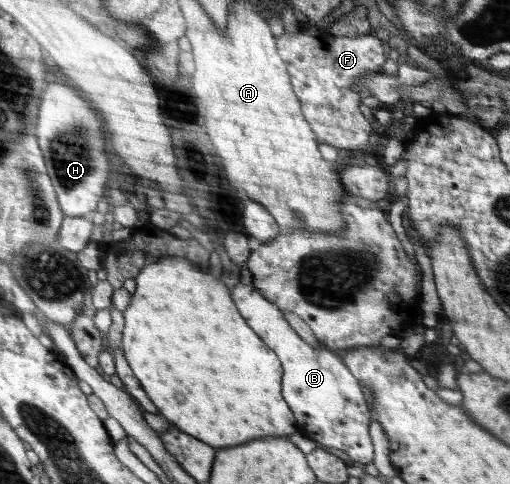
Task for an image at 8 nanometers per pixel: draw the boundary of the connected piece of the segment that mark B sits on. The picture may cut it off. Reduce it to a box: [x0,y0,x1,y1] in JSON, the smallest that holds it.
[233,281,373,464]

